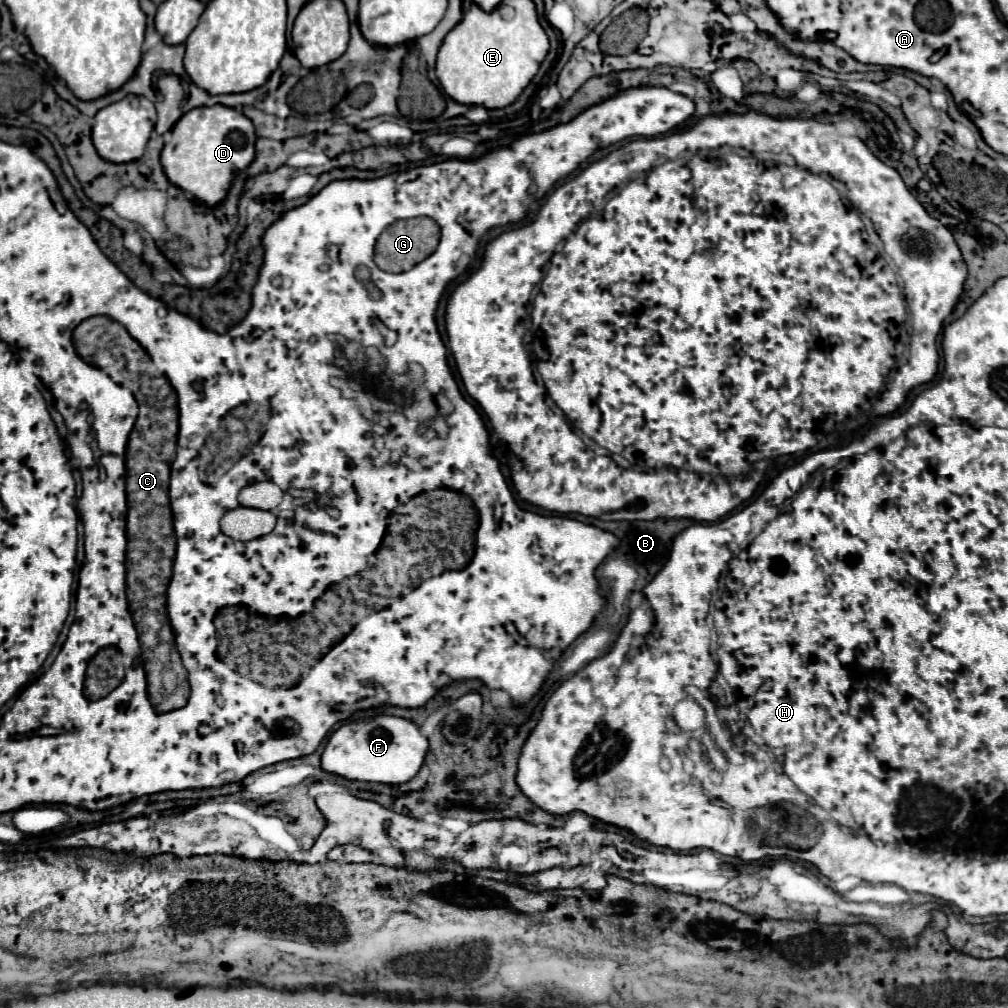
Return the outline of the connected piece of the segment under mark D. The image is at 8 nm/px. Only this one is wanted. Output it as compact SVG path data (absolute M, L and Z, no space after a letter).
M213 105L213 107L195 107L191 111L187 111L171 129L171 141L165 143L163 151L161 151L161 165L165 169L165 175L169 177L169 181L177 187L181 187L183 191L191 191L195 199L199 199L201 203L213 207L219 201L225 199L227 189L231 179L245 169L255 157L255 129L253 123L237 109L225 107L225 105Z

